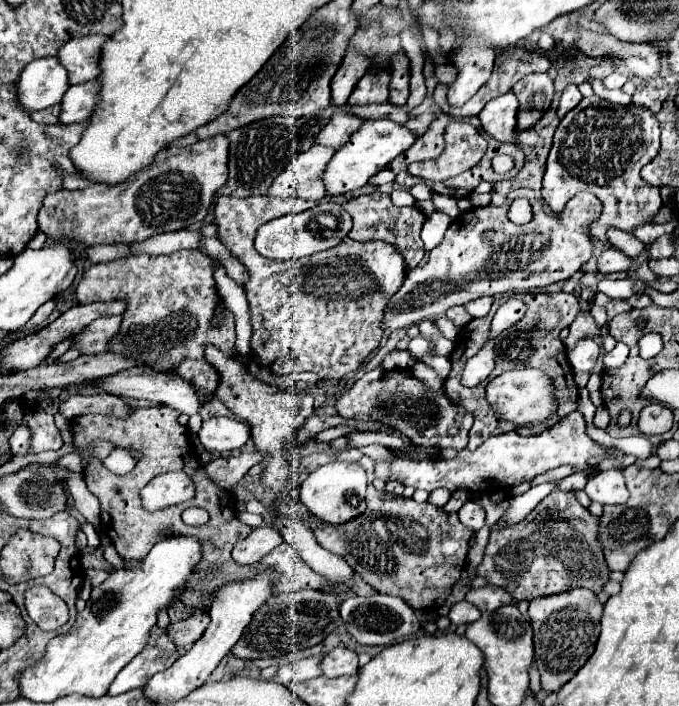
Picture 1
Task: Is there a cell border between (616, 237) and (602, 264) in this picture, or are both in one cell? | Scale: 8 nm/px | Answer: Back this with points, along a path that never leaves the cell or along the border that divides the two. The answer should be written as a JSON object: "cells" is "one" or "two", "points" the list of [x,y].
{"cells":"two","points":[[614,247],[619,248],[629,258],[640,256],[641,252],[644,252],[647,247]]}

